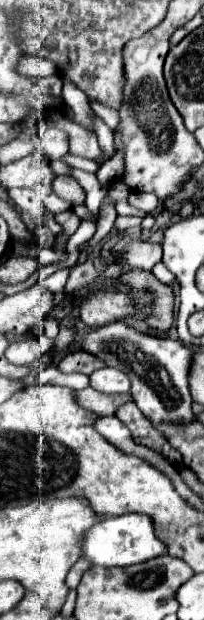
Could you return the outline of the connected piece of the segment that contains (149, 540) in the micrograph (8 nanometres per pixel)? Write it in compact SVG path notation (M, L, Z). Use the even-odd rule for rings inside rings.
M122 514L94 524L82 538L82 556L94 566L132 566L164 554L164 544L154 536L152 520L144 514Z

